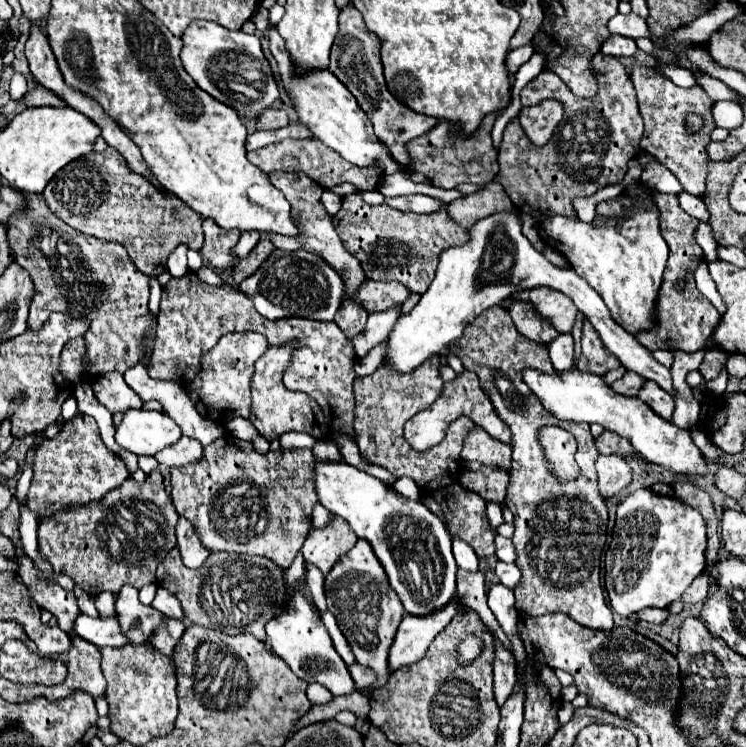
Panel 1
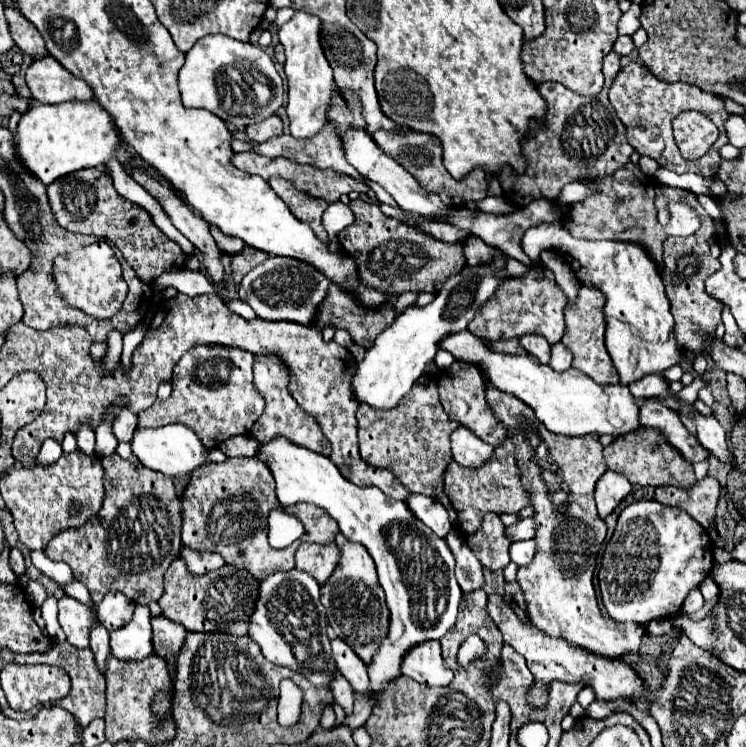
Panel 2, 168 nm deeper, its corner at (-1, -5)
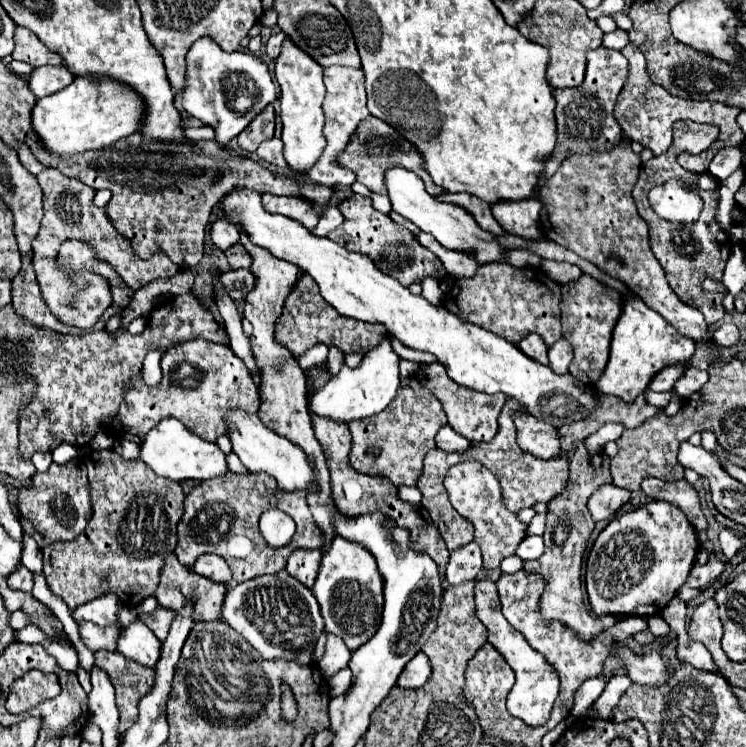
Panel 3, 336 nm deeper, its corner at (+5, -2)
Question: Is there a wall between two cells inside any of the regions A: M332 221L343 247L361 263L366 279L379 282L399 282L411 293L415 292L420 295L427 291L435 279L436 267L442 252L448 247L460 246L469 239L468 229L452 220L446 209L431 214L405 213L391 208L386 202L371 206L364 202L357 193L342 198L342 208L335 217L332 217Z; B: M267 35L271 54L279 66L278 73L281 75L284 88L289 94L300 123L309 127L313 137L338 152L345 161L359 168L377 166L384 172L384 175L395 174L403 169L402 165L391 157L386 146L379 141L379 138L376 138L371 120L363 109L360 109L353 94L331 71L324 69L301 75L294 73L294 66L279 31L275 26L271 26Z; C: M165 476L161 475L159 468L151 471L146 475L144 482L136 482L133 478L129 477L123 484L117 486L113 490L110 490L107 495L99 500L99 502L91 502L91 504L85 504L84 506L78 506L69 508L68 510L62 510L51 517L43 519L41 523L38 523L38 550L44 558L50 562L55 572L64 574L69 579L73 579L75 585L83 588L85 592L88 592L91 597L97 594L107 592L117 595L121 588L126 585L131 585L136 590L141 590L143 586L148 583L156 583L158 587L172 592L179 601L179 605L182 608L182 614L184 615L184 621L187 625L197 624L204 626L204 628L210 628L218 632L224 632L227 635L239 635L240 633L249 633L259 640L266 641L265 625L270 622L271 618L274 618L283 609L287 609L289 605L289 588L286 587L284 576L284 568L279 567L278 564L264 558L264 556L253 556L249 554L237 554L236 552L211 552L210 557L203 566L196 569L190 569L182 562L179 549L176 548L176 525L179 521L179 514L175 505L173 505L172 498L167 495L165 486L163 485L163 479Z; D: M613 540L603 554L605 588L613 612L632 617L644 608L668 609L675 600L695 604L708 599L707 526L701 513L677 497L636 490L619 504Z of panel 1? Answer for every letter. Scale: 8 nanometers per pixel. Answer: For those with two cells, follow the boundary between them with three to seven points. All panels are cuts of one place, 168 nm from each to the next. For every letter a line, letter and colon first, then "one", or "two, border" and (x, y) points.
A: one
B: one
C: two, border (175, 547), (162, 558), (156, 567), (156, 582)
D: two, border (705, 571), (684, 590), (682, 598)

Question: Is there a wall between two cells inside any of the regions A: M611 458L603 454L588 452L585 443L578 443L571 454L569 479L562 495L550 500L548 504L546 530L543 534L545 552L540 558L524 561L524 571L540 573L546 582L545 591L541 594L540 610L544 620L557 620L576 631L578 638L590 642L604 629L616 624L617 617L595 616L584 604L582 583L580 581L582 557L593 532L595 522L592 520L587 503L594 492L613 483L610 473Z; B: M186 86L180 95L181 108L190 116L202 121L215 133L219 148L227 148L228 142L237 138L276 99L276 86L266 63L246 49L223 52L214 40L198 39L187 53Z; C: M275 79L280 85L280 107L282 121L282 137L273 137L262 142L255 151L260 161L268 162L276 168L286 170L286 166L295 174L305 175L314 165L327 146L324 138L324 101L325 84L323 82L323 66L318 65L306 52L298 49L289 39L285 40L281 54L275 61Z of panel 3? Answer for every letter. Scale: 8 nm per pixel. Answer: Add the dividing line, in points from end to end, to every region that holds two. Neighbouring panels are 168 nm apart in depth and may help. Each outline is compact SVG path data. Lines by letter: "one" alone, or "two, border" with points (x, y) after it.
A: one
B: one
C: two, border (281, 138), (282, 155), (287, 165)

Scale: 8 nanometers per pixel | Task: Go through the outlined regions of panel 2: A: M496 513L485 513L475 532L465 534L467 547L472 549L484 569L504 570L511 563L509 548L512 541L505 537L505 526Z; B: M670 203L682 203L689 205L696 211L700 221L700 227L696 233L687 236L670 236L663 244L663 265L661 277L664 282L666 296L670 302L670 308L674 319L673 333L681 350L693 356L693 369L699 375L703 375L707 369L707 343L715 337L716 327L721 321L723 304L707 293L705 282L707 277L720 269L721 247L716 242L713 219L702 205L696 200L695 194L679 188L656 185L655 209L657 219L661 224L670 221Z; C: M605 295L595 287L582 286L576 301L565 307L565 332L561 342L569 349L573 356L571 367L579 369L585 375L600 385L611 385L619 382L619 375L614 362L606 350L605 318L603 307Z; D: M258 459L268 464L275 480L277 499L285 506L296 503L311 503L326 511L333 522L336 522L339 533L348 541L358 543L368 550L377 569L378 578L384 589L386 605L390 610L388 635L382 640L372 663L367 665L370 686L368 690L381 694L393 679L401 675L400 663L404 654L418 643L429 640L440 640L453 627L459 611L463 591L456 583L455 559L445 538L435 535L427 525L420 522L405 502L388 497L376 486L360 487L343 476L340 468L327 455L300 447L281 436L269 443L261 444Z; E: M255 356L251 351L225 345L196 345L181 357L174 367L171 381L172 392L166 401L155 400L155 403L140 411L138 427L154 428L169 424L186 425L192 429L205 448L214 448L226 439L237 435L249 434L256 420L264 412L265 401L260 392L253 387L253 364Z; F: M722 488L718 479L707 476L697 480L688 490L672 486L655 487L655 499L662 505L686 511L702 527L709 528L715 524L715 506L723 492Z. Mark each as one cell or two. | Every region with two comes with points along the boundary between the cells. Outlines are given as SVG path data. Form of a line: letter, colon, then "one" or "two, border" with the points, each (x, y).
A: one
B: one
C: one
D: one
E: one
F: one

